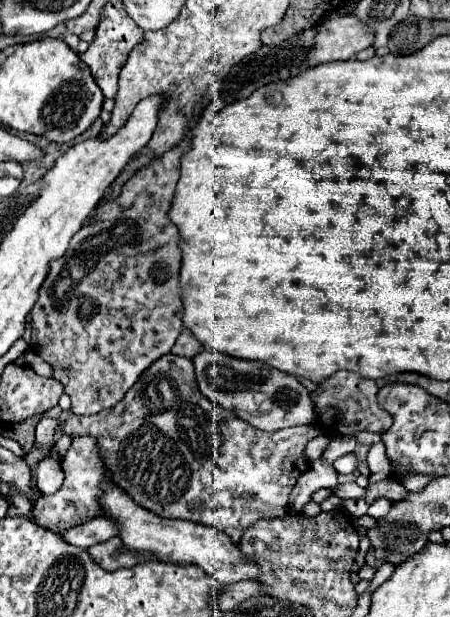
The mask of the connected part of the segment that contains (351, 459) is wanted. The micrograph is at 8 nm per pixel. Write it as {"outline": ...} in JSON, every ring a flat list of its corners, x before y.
{"outline":[[347,453,333,463,338,474,351,474,359,467,359,457,355,453]]}

